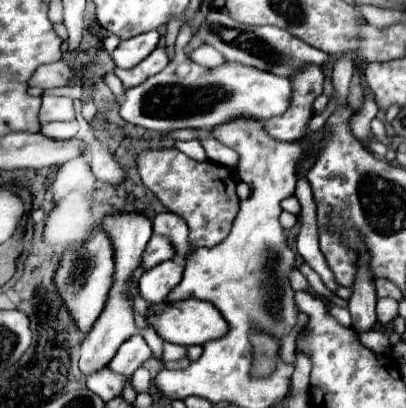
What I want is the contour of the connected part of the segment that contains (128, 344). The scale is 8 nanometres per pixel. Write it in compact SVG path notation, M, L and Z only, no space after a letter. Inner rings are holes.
M135 333L131 339L127 339L117 355L113 357L113 361L109 363L109 369L115 373L123 373L123 375L133 375L135 369L139 369L147 359L151 357L151 349L145 343L145 339Z

